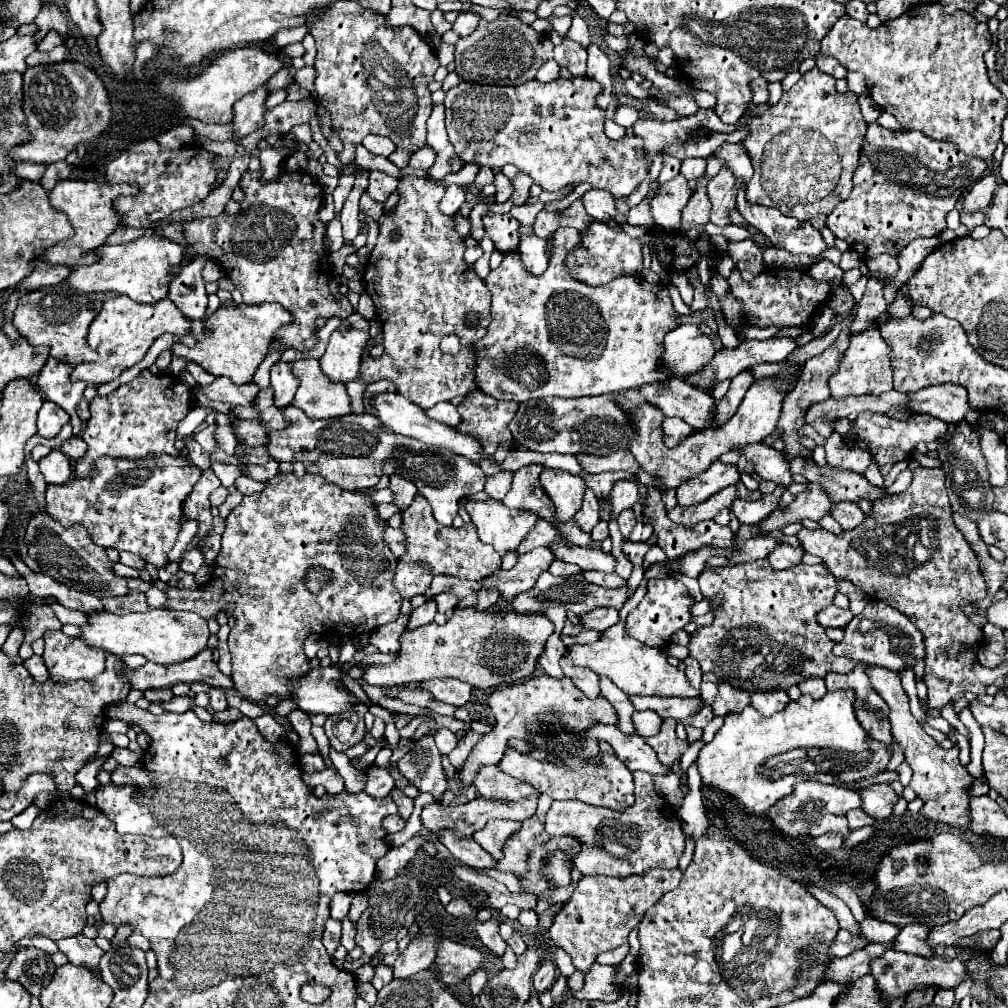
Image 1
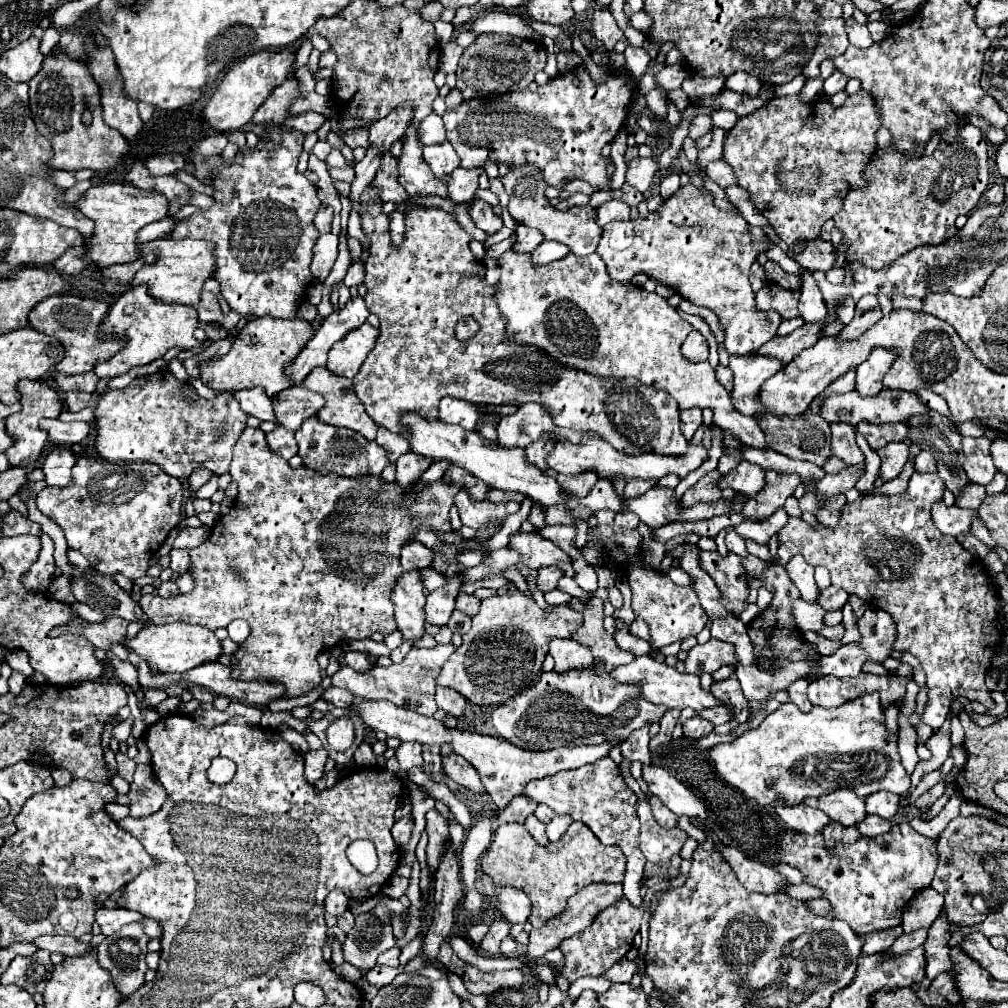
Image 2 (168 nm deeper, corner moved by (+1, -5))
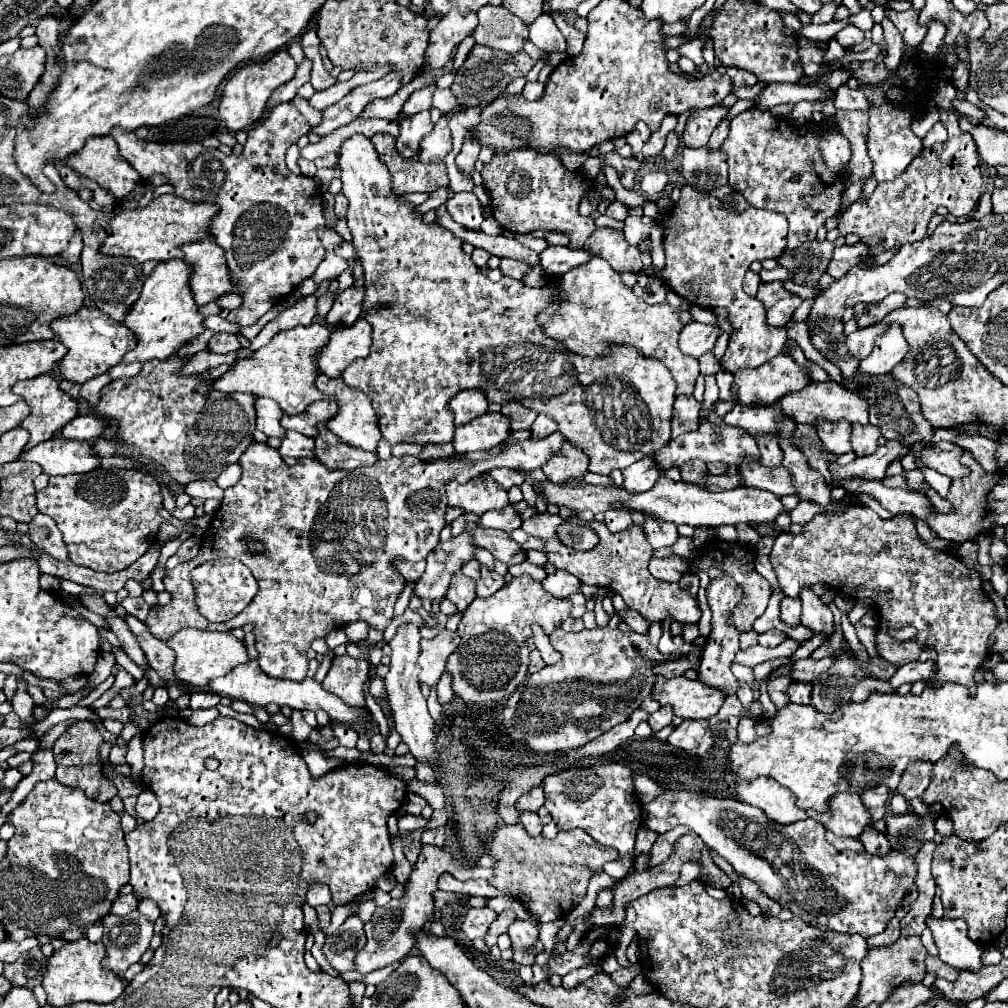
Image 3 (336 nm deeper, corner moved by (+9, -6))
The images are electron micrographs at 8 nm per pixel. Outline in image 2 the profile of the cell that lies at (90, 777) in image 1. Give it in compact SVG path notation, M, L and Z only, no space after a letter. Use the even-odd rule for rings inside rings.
M54 768L51 770L54 784L59 787L68 785L72 781L72 775L69 771L62 768Z

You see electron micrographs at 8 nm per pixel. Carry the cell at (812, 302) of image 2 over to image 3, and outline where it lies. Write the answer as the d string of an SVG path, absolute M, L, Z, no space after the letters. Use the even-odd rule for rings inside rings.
M750 110L732 118L730 136L720 146L726 154L730 168L730 186L740 192L748 204L756 208L770 208L774 212L786 214L790 222L790 242L788 248L796 248L802 242L814 240L820 226L826 224L830 216L840 206L844 190L860 178L872 174L872 160L868 156L868 112L862 110L838 110L836 114L838 130L852 144L852 160L842 174L832 174L818 152L818 136L822 126L810 122L810 130L802 134L800 126L784 118L776 118L770 112ZM816 124L816 126L814 126ZM826 176L834 178L826 184ZM814 182L814 184L812 184Z

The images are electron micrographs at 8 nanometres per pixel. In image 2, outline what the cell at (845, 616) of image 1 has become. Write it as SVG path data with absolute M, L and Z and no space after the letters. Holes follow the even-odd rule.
M798 599L796 603L792 603L792 611L794 611L796 623L802 631L820 631L820 629L824 629L826 611L820 605Z

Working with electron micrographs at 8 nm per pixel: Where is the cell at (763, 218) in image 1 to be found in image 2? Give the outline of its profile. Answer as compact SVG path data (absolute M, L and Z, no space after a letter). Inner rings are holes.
M820 237L818 239L812 239L808 243L802 243L802 251L796 253L794 247L788 247L786 255L798 259L798 263L806 269L812 269L812 271L828 271L832 269L832 263L834 263L834 253L832 253L832 243L830 241L822 241Z

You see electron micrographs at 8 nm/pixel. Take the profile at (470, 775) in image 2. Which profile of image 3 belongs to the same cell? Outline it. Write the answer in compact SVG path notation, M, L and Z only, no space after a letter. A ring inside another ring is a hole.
M402 624L398 628L398 634L388 642L392 648L392 656L390 656L392 662L390 662L390 670L384 678L384 684L386 684L386 692L388 692L392 716L394 716L394 726L396 726L396 732L402 736L402 742L408 744L410 754L416 760L432 762L434 758L438 758L436 722L430 718L428 708L426 708L426 698L420 692L420 682L418 682L420 666L416 662L418 652L420 652L418 642L420 642L420 634L418 634L416 624Z

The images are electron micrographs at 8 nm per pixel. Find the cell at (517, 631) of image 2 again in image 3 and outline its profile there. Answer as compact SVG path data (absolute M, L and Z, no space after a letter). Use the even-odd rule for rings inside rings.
M530 576L512 578L494 596L476 598L462 616L458 626L460 644L448 658L446 670L452 674L454 692L466 702L492 706L508 698L528 674L528 658L520 648L532 648L532 624L540 624L546 634L552 634L562 620L570 616L570 600L548 596L542 584Z

